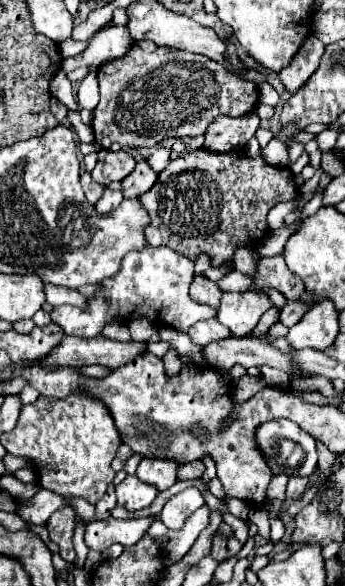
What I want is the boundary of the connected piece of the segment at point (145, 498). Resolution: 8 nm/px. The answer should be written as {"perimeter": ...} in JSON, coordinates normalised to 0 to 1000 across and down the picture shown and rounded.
{"perimeter":[[[362,814],[339,831],[339,862],[362,865],[368,872],[403,872],[432,865],[449,848],[455,848],[455,834],[432,824],[403,821],[397,814]]]}

